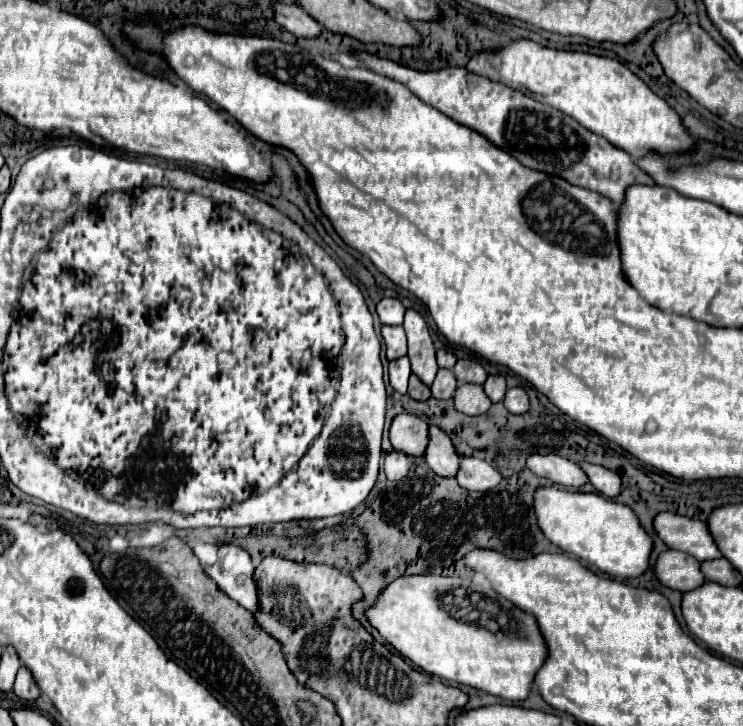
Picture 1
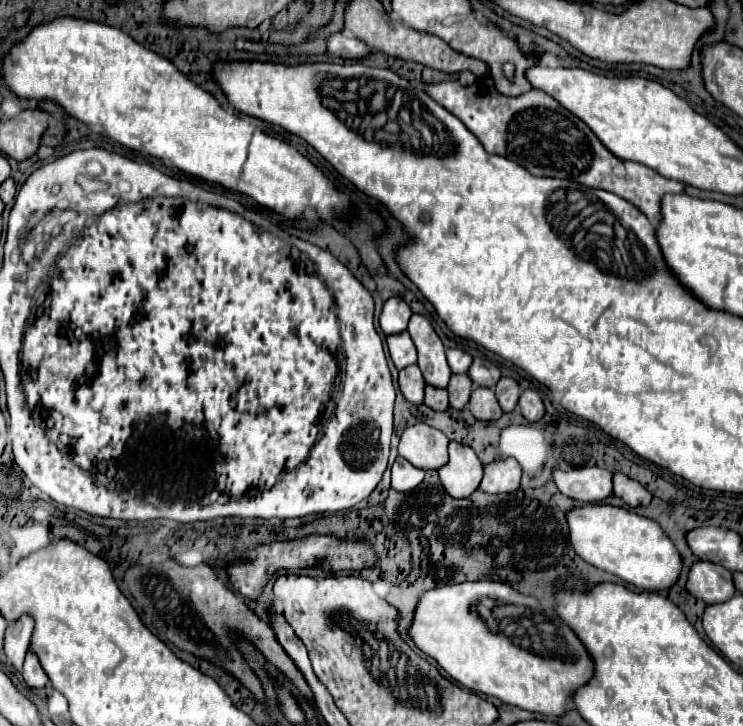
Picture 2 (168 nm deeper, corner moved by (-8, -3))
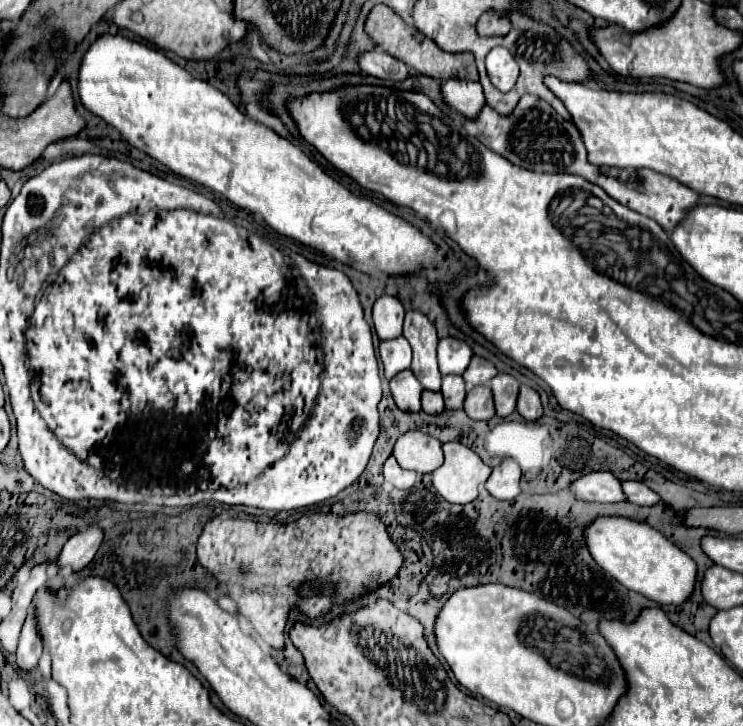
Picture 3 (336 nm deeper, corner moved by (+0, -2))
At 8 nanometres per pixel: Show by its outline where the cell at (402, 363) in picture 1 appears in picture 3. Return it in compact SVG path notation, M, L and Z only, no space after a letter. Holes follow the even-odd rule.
M403 370L401 374L397 374L397 378L389 382L389 386L391 386L391 394L399 410L405 410L405 412L421 410L423 386L417 382L411 370Z

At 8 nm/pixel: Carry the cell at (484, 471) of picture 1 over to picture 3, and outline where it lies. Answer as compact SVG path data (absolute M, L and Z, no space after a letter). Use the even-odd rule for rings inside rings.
M505 458L497 468L493 468L491 476L485 482L485 488L497 500L513 500L521 492L519 478L521 478L519 464L513 462L511 458Z

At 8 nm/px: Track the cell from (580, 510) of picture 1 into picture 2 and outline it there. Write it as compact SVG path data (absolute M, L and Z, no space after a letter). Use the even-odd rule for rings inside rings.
M579 505L565 513L569 525L569 541L575 553L597 569L617 575L625 583L639 589L667 589L671 587L681 571L681 557L661 527L633 511L613 505Z

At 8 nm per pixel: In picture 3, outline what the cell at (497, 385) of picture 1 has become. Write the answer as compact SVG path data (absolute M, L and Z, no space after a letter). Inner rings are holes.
M497 374L491 380L491 390L493 390L493 398L495 398L497 416L499 418L509 416L515 410L515 404L517 404L519 382L509 374Z

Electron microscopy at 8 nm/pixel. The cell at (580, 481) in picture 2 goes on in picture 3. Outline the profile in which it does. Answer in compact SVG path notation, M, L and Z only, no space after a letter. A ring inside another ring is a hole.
M599 470L581 476L569 486L577 498L589 502L623 502L625 494L621 488L621 480L617 480L611 472Z

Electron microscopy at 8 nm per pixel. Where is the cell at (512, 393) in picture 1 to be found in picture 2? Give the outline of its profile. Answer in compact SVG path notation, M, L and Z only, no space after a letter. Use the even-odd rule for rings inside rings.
M527 389L527 391L521 393L521 397L519 397L519 409L521 409L521 415L529 423L539 421L543 417L543 413L545 413L545 407L543 407L541 397L535 391L531 391L531 389Z

